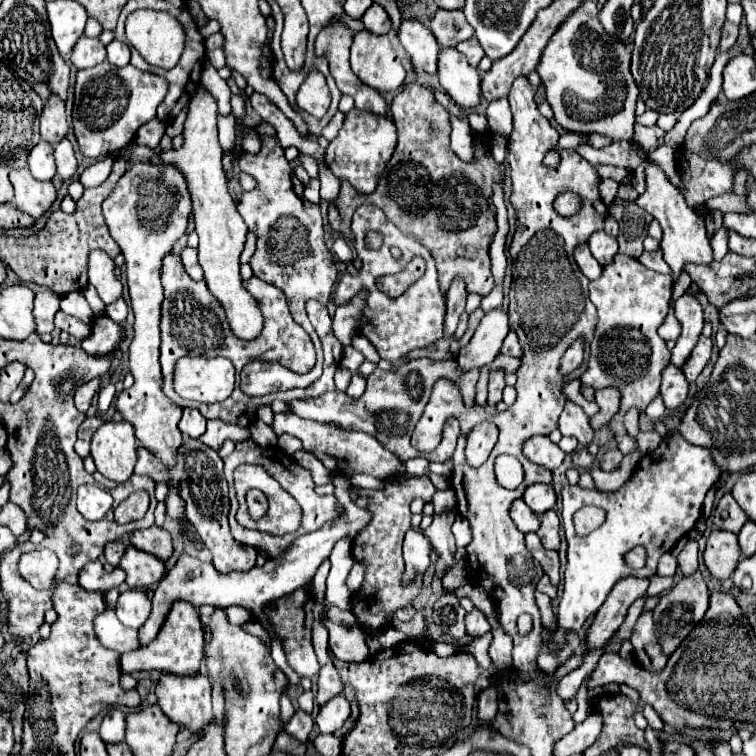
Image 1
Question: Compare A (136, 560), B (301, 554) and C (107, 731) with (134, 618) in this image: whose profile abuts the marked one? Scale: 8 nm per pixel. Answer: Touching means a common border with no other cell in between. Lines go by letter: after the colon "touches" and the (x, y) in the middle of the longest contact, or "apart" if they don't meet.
A: touches (134, 588)
B: touches (148, 615)
C: apart

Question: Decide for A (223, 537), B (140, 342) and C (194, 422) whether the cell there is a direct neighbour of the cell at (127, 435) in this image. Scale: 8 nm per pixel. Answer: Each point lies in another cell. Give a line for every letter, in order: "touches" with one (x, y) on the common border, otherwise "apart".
A: touches (136, 459)
B: touches (133, 431)
C: apart

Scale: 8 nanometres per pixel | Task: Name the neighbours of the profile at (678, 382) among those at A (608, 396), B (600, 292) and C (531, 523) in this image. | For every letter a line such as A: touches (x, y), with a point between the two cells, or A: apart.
A: apart
B: touches (660, 378)
C: apart

